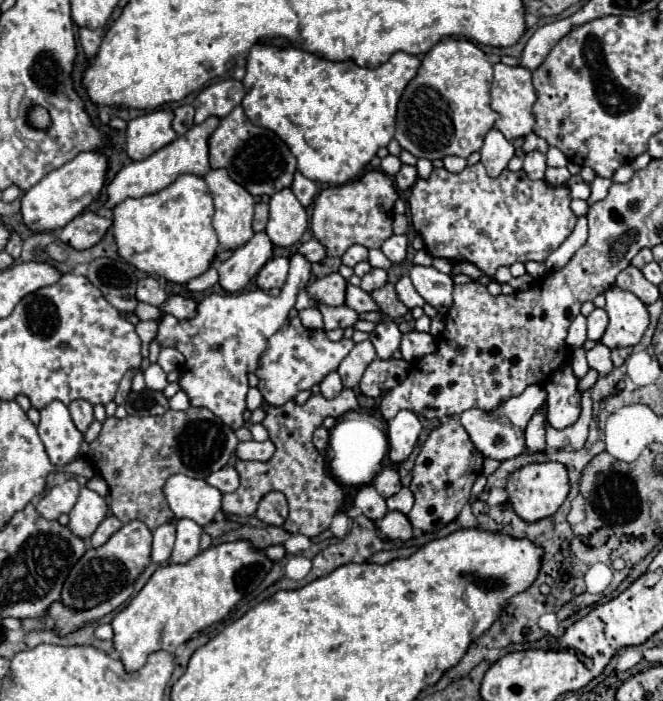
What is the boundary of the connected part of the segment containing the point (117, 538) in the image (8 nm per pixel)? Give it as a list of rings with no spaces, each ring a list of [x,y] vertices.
[[[131,521],[123,525],[105,545],[97,549],[87,549],[85,555],[73,565],[73,571],[65,579],[61,599],[73,609],[89,609],[105,599],[117,595],[123,587],[135,583],[143,569],[151,561],[151,531],[141,521]]]

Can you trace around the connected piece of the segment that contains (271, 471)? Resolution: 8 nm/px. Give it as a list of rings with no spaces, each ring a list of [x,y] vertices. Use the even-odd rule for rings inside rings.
[[[343,389],[337,397],[325,399],[321,393],[311,395],[305,405],[297,405],[293,399],[281,407],[273,407],[267,401],[263,403],[265,419],[263,427],[269,431],[269,439],[277,445],[275,455],[267,463],[257,461],[237,461],[235,469],[241,477],[237,491],[223,495],[223,511],[235,515],[255,515],[257,503],[269,491],[281,491],[289,501],[289,521],[283,523],[283,529],[289,533],[303,533],[307,537],[317,537],[329,529],[333,515],[343,503],[343,489],[331,477],[325,465],[325,457],[315,449],[311,437],[313,431],[323,423],[327,415],[341,417],[347,411],[355,411],[357,399],[351,389]]]

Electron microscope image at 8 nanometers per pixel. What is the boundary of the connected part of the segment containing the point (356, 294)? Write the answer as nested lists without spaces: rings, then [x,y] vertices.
[[[347,283],[345,305],[351,307],[351,309],[355,309],[357,313],[363,313],[363,311],[377,311],[377,305],[375,305],[373,299],[369,297],[369,293],[365,293],[361,287],[353,287],[351,283]]]

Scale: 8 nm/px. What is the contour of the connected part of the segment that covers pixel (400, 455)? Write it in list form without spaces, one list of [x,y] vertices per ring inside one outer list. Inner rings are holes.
[[[399,411],[393,419],[387,421],[389,459],[393,463],[401,463],[411,455],[421,429],[421,421],[413,411]]]

